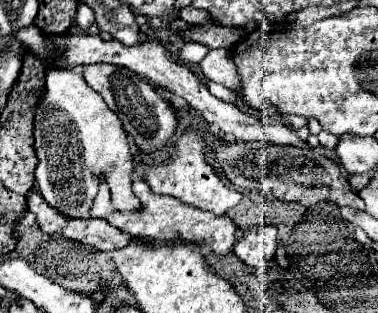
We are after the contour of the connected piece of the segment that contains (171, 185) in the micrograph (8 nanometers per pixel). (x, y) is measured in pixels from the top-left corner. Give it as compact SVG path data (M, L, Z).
M188 131L184 133L174 149L174 159L166 165L154 165L150 163L146 167L146 181L156 195L170 195L180 199L182 203L188 203L192 207L198 207L202 211L212 211L216 215L224 215L230 207L238 205L242 195L238 191L226 189L226 185L214 175L214 171L206 165L204 161L204 141L198 131Z

